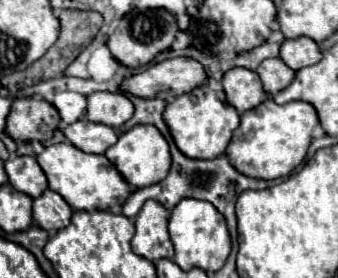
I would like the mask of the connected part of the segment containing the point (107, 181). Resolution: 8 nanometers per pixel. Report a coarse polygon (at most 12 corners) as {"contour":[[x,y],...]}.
{"contour":[[71,143],[37,163],[73,209],[119,207],[131,193],[105,155]]}

